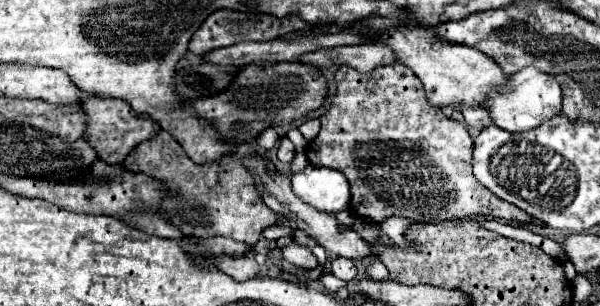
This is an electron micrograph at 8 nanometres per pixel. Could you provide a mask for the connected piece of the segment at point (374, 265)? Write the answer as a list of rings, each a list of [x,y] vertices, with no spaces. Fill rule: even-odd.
[[[366,258],[364,266],[366,266],[366,274],[372,276],[372,280],[388,280],[388,270],[378,258]]]

